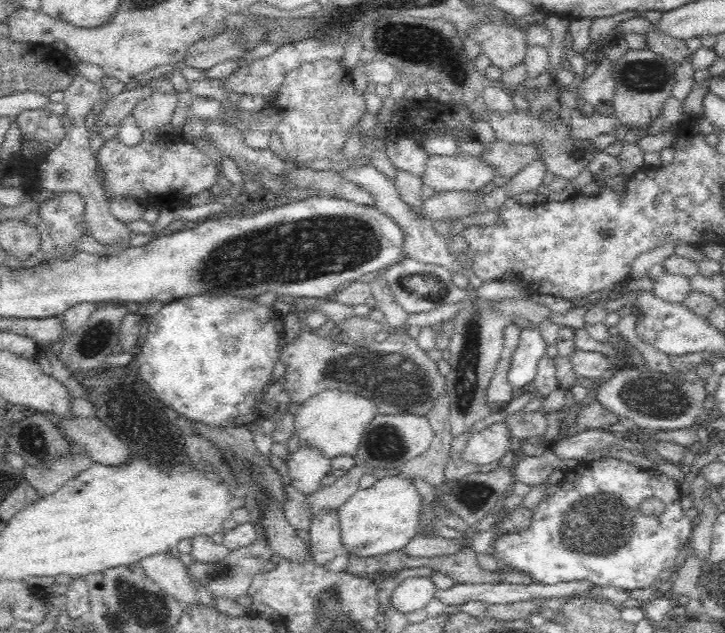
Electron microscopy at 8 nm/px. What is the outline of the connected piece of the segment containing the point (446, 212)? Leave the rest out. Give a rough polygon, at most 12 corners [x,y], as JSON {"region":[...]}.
{"region":[[476,190],[435,192],[423,210],[433,220],[486,211]]}

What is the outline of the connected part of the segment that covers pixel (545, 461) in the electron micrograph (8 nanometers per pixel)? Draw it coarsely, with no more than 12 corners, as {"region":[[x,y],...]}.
{"region":[[553,454],[527,456],[515,468],[518,481],[542,484],[564,461]]}

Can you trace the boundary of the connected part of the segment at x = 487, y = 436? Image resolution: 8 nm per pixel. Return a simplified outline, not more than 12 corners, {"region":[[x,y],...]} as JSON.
{"region":[[507,419],[472,433],[462,459],[498,461],[515,448]]}

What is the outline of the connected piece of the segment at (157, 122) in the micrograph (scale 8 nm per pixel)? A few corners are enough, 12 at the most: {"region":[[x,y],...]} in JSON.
{"region":[[176,92],[153,93],[133,109],[146,135],[170,124]]}

